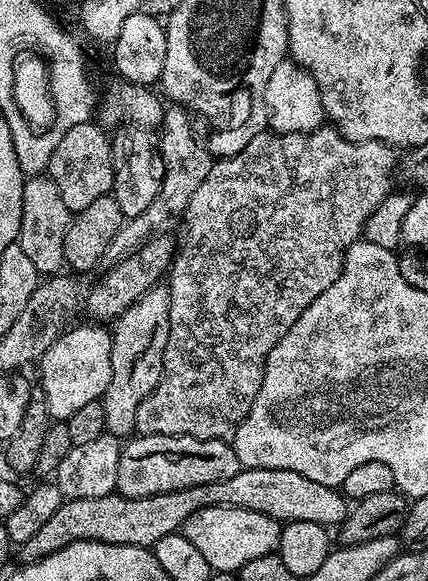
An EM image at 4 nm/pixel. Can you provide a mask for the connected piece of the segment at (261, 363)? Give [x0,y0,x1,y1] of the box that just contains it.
[135,124,398,440]

